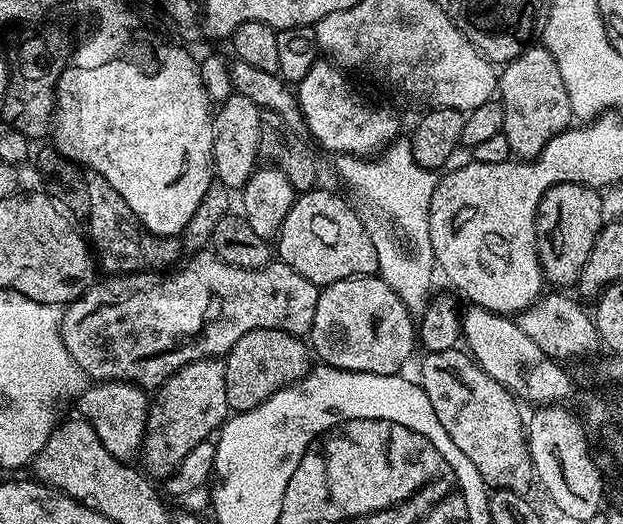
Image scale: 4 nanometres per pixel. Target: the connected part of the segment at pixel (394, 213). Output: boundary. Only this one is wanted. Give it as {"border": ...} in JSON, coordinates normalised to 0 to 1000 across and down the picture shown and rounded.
{"border":[[[653,263],[632,267],[600,302],[546,296],[539,305],[546,340],[589,387],[586,420],[605,477],[608,532],[644,569],[661,605],[677,603],[695,571],[692,532],[701,527],[698,479],[689,454],[689,393],[701,349],[700,330],[665,305]]]}

